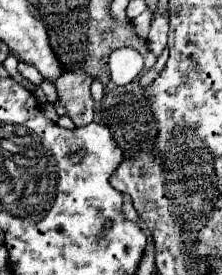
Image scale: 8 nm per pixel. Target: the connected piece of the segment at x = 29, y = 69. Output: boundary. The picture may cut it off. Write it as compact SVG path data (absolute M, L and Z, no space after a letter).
M19 62L19 72L23 74L23 78L27 78L27 80L29 80L29 82L33 82L33 84L41 84L41 80L43 80L41 72L39 72L33 64Z

